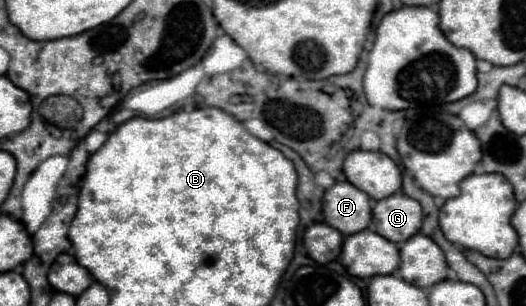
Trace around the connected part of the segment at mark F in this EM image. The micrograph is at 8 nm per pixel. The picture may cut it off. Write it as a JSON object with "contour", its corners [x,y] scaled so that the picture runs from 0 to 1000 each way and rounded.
{"contour":[[[637,595],[618,621],[614,706],[652,771],[686,758],[705,725],[705,647],[663,595]]]}

